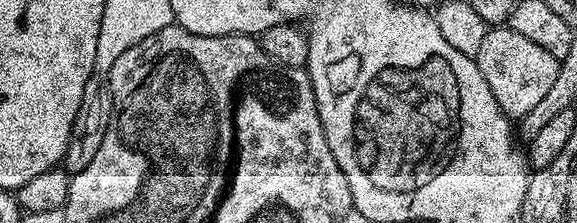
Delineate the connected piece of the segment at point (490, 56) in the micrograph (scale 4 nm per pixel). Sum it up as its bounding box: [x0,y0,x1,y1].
[474,26,560,118]

